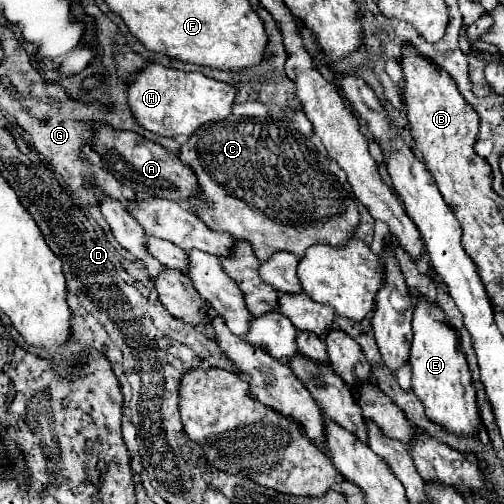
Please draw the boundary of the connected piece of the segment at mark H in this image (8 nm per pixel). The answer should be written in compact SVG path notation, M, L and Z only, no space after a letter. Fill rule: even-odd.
M149 64L137 70L135 78L127 84L127 104L135 122L159 136L191 136L201 124L227 118L233 100L233 86L211 80L201 72L167 70L161 64Z

